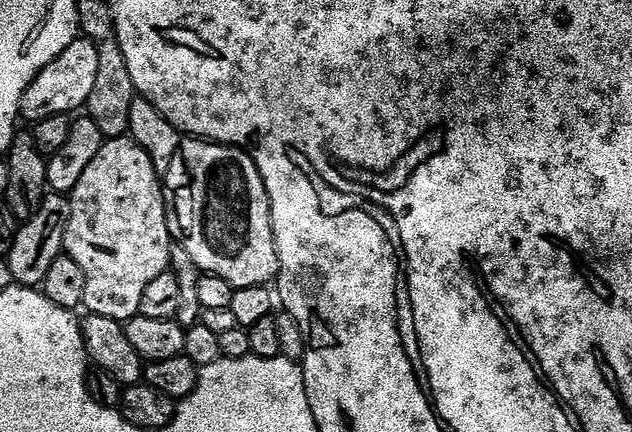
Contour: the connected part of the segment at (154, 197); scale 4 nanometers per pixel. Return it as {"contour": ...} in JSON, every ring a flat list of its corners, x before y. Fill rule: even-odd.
{"contour":[[111,137,99,155,91,159,87,171,83,171,79,183,75,183,73,192,68,194,69,222,65,228,63,253,83,267,87,279,84,308,89,313,107,315,107,319,122,323,131,320,141,312,147,286,170,268,171,258,165,254,165,241,171,236,171,213,160,180,162,178,151,163,151,155,135,144,132,137]]}

